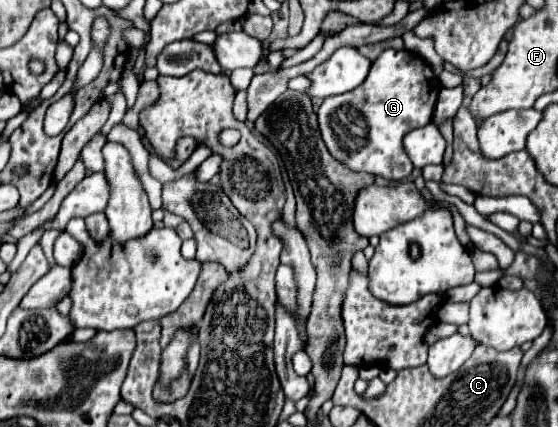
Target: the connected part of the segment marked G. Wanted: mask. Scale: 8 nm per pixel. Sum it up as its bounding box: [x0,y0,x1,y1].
[319,49,439,181]

